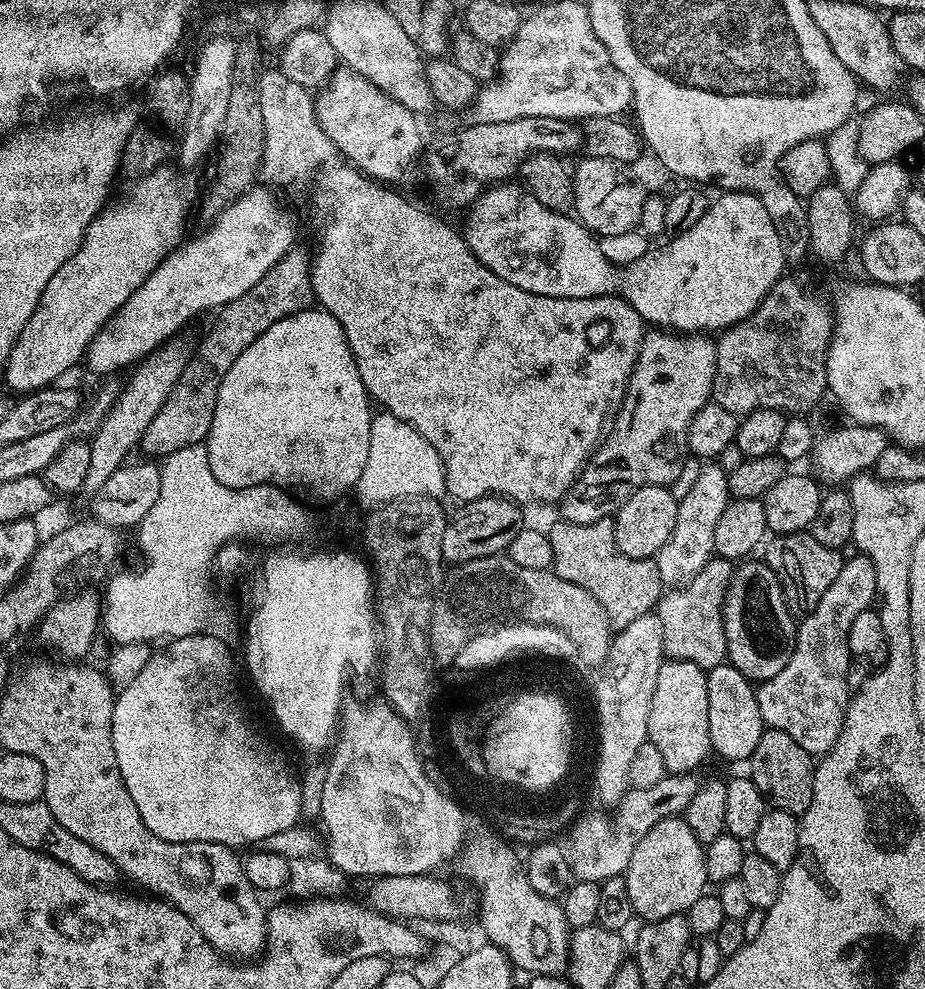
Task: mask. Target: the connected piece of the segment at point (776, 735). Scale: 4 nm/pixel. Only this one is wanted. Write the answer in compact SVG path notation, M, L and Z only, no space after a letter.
M765 727L762 738L758 738L758 746L754 746L754 754L750 761L750 775L754 786L762 790L764 799L778 812L790 812L803 814L810 806L810 798L814 794L814 774L816 764L814 757L790 734L786 734L777 728Z

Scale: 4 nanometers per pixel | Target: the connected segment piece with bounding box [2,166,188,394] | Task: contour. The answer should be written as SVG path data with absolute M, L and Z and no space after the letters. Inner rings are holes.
M157 166L151 169L147 174L141 175L139 179L137 179L140 181L133 186L132 193L130 193L125 200L118 201L116 205L113 203L111 206L101 208L99 214L90 222L88 233L84 236L82 246L78 246L76 253L60 267L58 274L54 274L54 278L50 278L50 282L46 282L46 290L42 292L42 298L38 302L34 314L30 314L30 322L26 322L26 326L22 326L22 334L18 334L18 338L10 350L10 358L2 370L2 376L4 376L5 382L8 383L10 391L18 392L16 394L27 394L55 385L57 381L59 381L56 380L59 376L66 375L79 360L81 363L81 361L85 359L88 348L92 344L92 339L106 327L108 321L119 312L120 307L144 285L148 275L155 270L171 252L175 252L177 248L185 243L186 235L184 236L184 231L188 228L188 192L184 189L183 182L176 177L175 170L168 167L172 166Z

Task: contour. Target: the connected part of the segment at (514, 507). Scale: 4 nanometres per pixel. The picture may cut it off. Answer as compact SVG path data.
M483 496L477 500L467 501L461 508L464 509L444 525L442 561L445 565L469 564L474 559L501 555L508 549L510 542L514 542L514 534L520 532L521 505L505 500L503 496Z

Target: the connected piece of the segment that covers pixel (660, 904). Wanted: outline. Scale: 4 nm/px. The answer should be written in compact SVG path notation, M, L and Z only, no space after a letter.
M671 816L662 822L658 822L645 836L634 846L634 854L628 863L627 872L623 873L626 882L626 890L630 890L630 902L632 903L633 913L637 917L641 916L641 921L661 920L687 914L690 906L698 902L698 898L706 895L706 889L710 881L706 874L706 862L704 861L705 845L695 836L694 831L684 818L680 816Z

